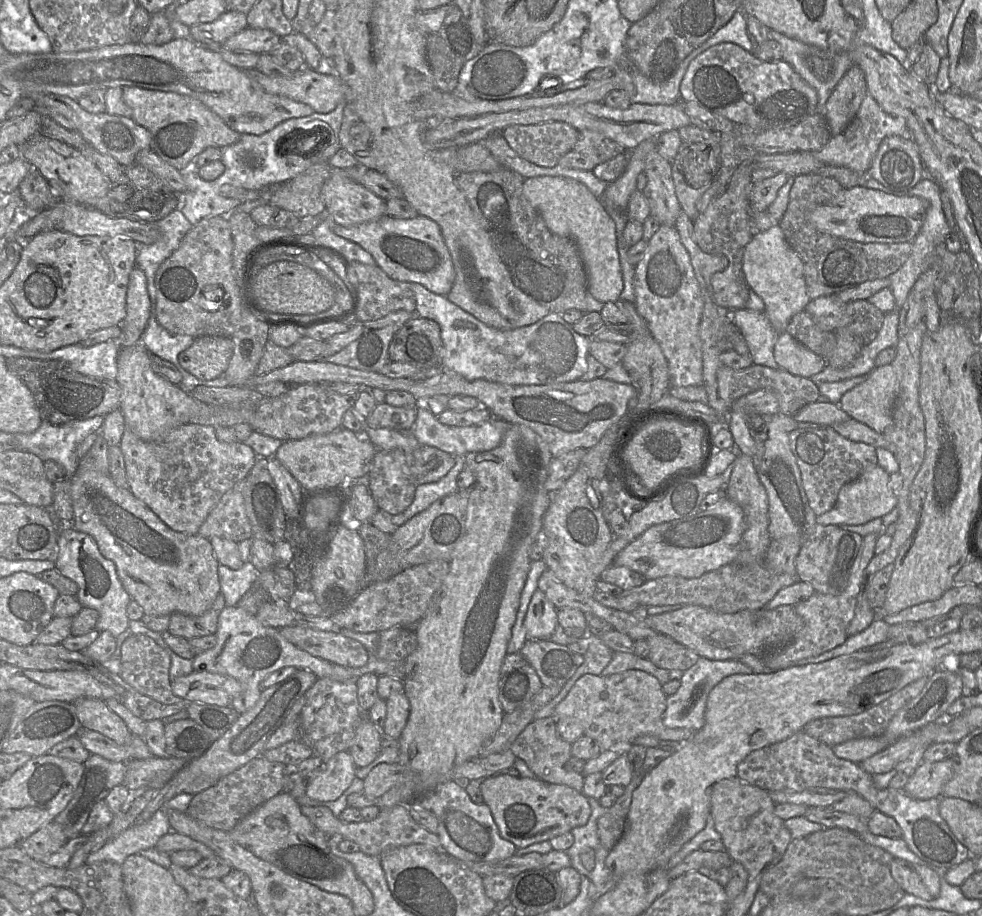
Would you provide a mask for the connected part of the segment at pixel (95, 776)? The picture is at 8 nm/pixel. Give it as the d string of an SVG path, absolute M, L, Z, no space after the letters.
M91 754L83 765L83 775L73 798L54 820L62 827L64 834L69 840L81 835L82 829L94 805L104 800L114 787L124 784L127 773L126 763L112 762L97 754Z

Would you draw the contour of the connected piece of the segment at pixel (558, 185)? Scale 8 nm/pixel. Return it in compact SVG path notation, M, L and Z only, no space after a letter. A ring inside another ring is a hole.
M538 176L523 181L523 195L540 214L548 229L556 235L570 237L576 243L587 274L587 290L602 303L617 302L623 290L621 266L617 250L615 223L598 198L582 183L562 176Z

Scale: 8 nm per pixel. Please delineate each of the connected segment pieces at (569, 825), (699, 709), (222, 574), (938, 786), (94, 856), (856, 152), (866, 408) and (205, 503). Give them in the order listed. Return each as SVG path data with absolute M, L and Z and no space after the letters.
M502 775L487 778L480 786L484 804L492 814L500 836L517 849L551 838L583 826L590 817L590 805L581 792L565 785L549 784L537 778Z
M699 657L697 662L683 672L681 685L676 693L667 696L666 710L662 715L662 722L667 728L685 728L696 732L705 723L704 715L707 698L712 688L725 677L734 674L752 674L752 669L738 660L711 660Z
M251 562L244 563L243 567L238 570L232 570L220 564L218 577L226 606L237 606L245 593L258 580L259 573Z
M952 758L938 762L923 761L913 771L903 790L908 796L918 800L943 797L942 789L952 776Z
M158 810L149 820L137 821L100 849L90 853L86 863L113 861L122 866L128 856L155 847L157 841L170 831L166 810Z
M867 94L847 128L838 135L831 135L822 149L810 153L824 165L845 167L865 174L869 170L882 140L894 135L907 135L906 121L901 117L886 113L876 100Z
M891 364L874 368L867 379L847 391L840 408L851 418L883 433L893 421L900 384Z
M185 424L169 431L163 438L148 442L125 428L120 448L124 457L129 489L144 502L170 529L187 535L196 535L211 510L222 496L236 483L245 479L258 456L251 447L242 443L224 443L217 439L212 426Z

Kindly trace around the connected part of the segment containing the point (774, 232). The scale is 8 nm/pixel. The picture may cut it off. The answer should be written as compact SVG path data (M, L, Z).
M779 225L755 232L743 255L743 274L752 289L765 304L764 312L779 333L786 330L791 318L810 302L804 276L804 264L799 254L787 243Z

